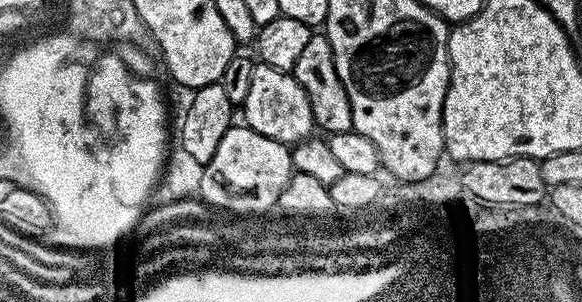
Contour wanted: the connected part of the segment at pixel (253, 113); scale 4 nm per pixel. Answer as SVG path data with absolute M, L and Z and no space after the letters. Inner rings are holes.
M258 63L251 74L251 86L247 89L247 98L243 105L245 111L244 127L255 130L267 138L275 138L280 144L294 145L301 140L310 139L314 135L315 125L311 114L311 102L307 102L307 94L303 86L288 72L280 72L271 66Z

